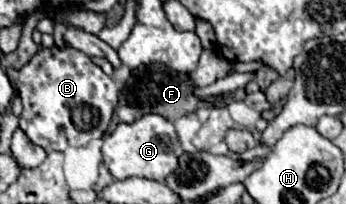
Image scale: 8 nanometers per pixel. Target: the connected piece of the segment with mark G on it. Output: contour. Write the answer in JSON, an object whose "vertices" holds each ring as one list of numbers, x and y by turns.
{"vertices":[[146,114,132,124,118,124,112,134,104,138,102,144,102,158,106,168,116,180,124,180,130,176,150,178,162,182,170,172,176,170,178,158,182,154,180,140,176,136,174,124,158,114]]}

